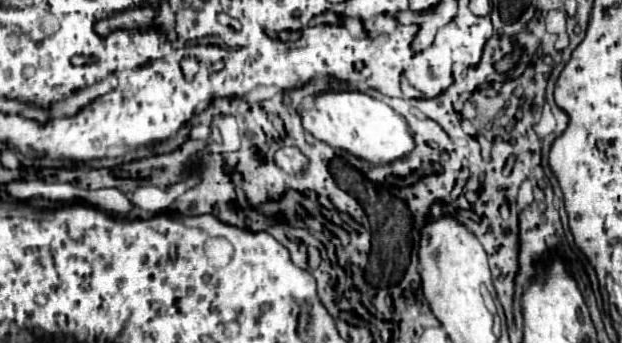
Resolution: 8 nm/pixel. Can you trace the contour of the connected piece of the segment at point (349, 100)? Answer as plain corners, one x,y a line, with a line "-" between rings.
357,90
325,92
313,96
313,108
301,112
301,122
303,128
321,142
343,148
371,164
389,164
409,154
415,146
403,116
393,112
387,104

